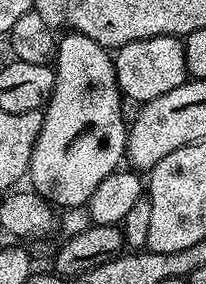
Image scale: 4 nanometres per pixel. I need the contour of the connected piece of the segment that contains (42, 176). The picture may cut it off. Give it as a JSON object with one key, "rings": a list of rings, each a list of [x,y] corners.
{"rings":[[[69,31],[67,35],[61,35],[56,45],[54,94],[48,100],[48,107],[43,109],[42,130],[38,134],[38,142],[34,142],[27,174],[27,179],[32,180],[31,187],[38,195],[64,210],[84,208],[101,182],[121,167],[128,150],[129,129],[126,118],[124,122],[124,112],[120,109],[122,93],[116,81],[113,53],[98,46],[94,38],[86,38],[81,32]]]}

